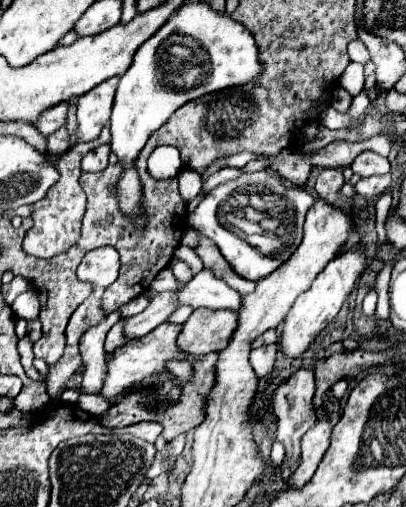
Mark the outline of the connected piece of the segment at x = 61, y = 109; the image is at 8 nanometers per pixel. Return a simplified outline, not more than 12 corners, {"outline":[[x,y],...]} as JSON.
{"outline":[[70,104],[52,106],[38,118],[38,130],[46,136],[66,124]]}

